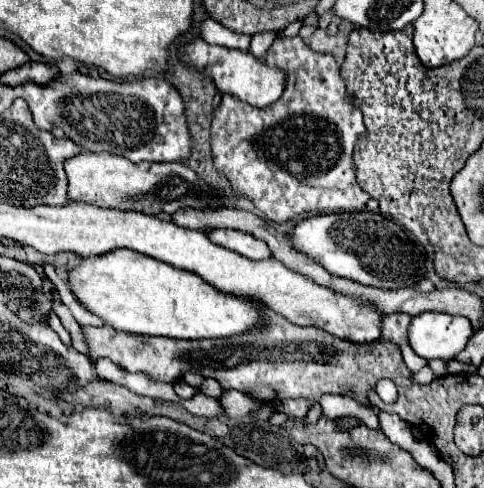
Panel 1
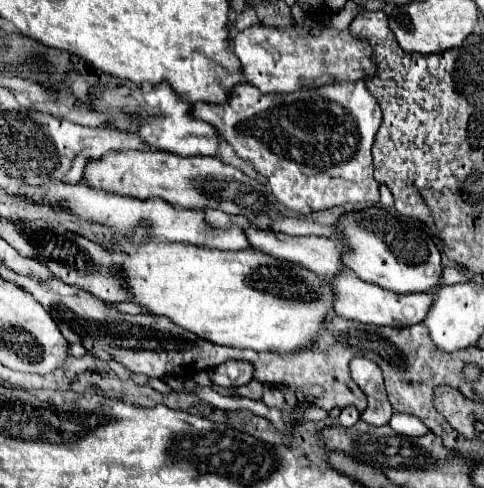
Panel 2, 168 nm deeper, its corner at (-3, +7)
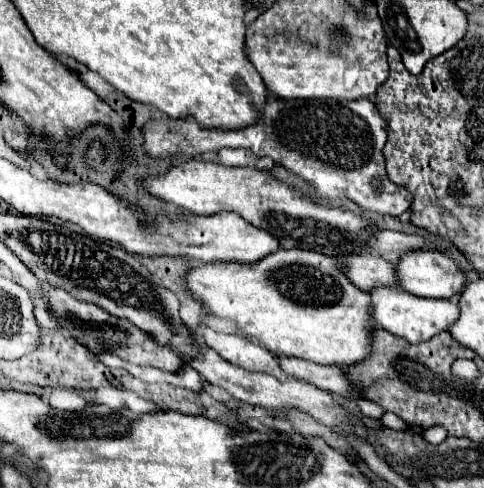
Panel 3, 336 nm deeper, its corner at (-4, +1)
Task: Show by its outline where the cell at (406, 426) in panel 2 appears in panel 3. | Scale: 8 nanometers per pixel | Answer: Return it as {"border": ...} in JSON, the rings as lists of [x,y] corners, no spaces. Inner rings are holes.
{"border":[[[442,427],[426,429],[426,431],[422,431],[420,435],[422,435],[422,439],[426,439],[426,441],[430,441],[430,443],[434,443],[434,445],[438,445],[438,443],[442,443],[442,441],[446,439],[446,431],[444,431]]]}

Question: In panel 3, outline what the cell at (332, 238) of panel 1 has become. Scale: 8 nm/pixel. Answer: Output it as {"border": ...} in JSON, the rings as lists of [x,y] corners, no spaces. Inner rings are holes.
{"border":[[[416,249],[416,251],[408,251],[404,253],[398,263],[394,265],[396,271],[396,285],[406,291],[412,293],[416,297],[436,297],[436,299],[450,299],[454,295],[460,293],[460,287],[466,285],[464,273],[460,271],[460,267],[446,257],[440,251],[432,251],[432,249]]]}

